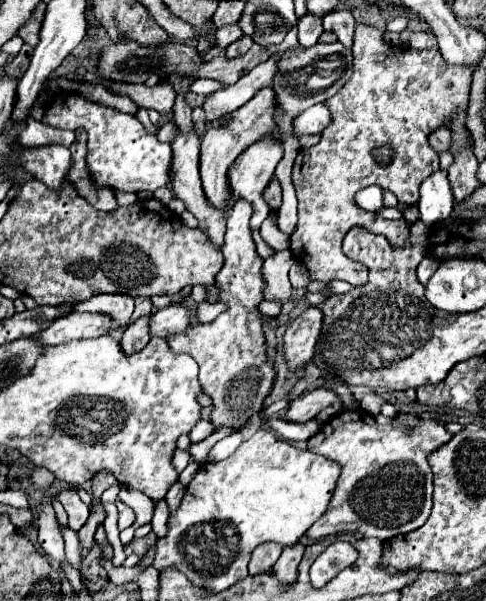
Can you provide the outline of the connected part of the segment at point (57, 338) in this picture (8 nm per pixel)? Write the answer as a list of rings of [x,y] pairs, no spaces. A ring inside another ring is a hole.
[[[72,311],[70,315],[56,319],[48,329],[44,329],[38,341],[42,345],[60,345],[72,339],[100,337],[108,333],[110,327],[112,327],[112,319],[108,319],[108,315]]]

